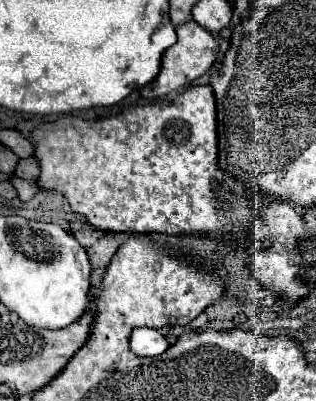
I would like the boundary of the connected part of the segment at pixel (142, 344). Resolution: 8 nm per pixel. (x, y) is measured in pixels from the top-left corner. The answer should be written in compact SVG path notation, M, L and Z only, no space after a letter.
M134 329L130 335L130 351L136 357L156 357L168 349L166 337L156 329Z

